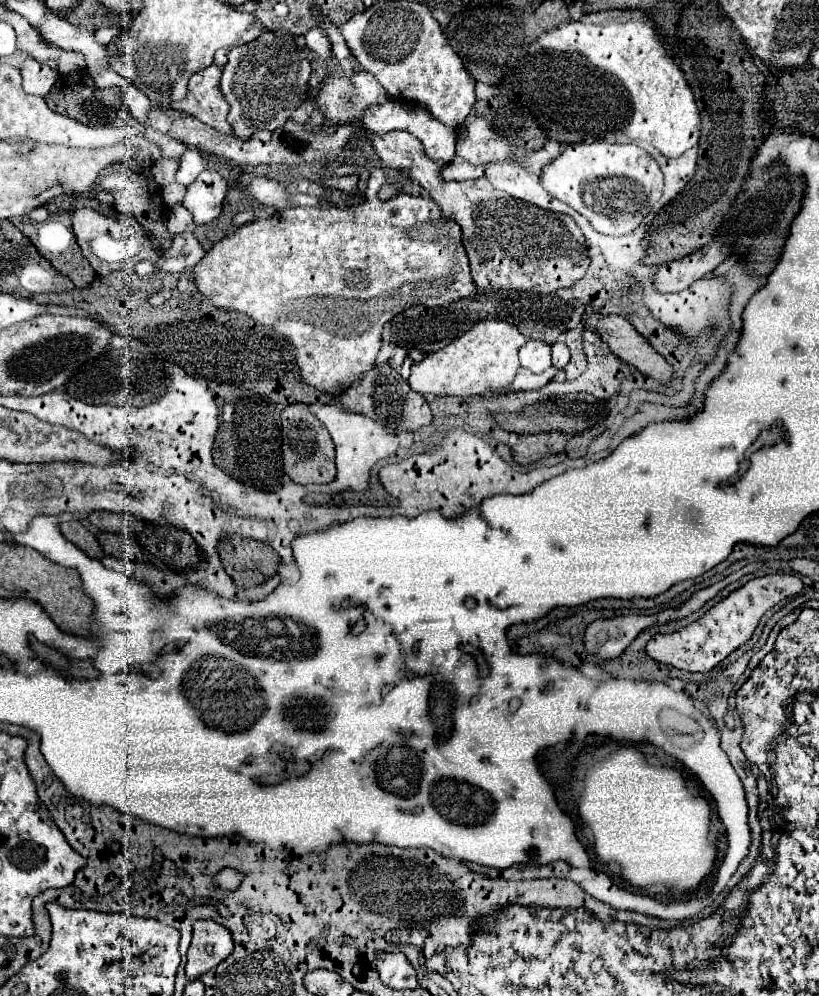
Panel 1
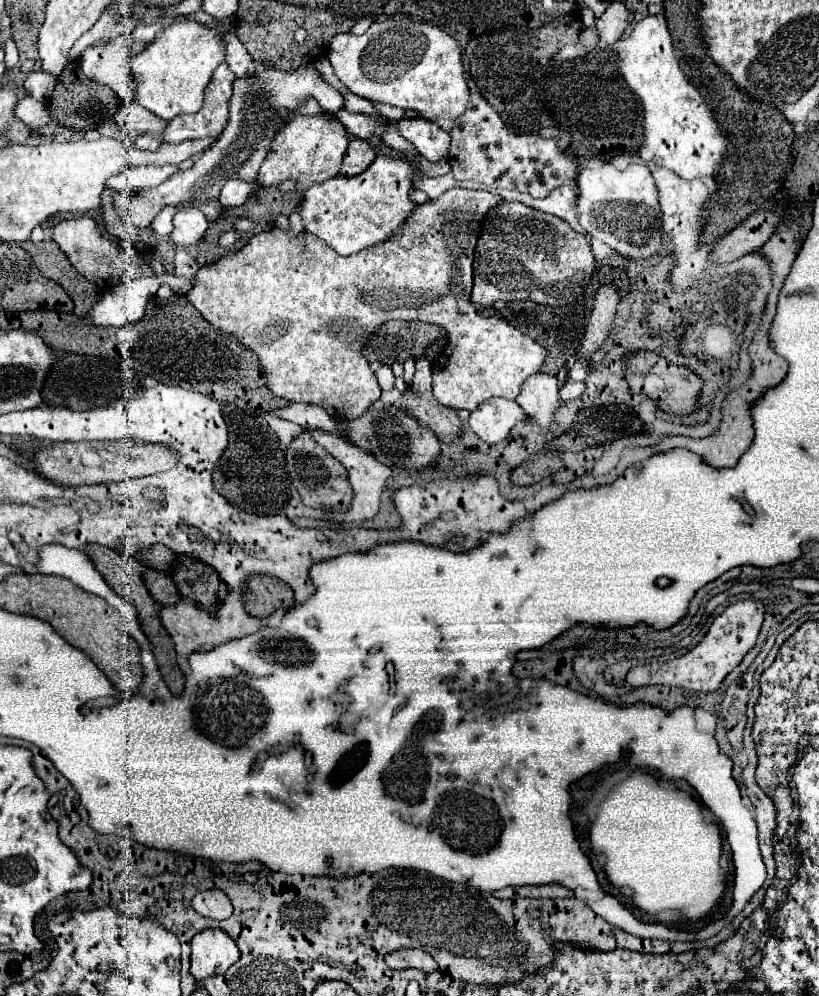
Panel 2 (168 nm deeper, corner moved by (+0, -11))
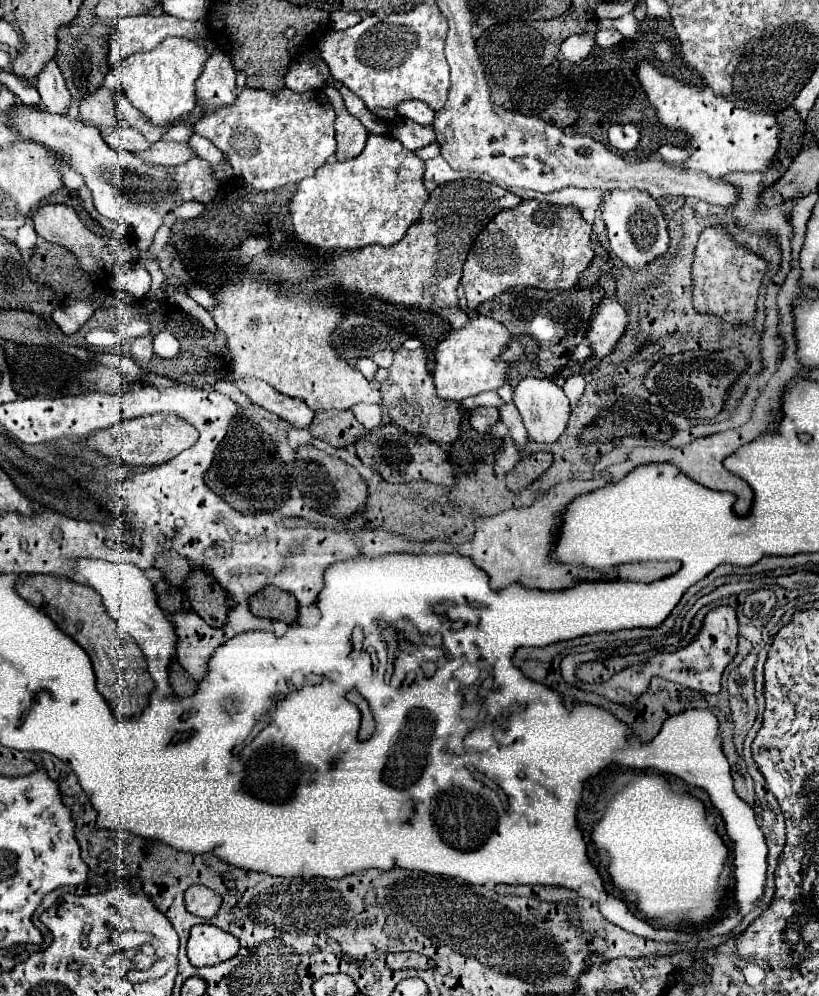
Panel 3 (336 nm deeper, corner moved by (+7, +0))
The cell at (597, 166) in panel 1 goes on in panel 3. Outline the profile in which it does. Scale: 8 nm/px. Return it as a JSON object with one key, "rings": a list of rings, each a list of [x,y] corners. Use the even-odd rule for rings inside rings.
{"rings":[[[611,191],[609,199],[603,201],[603,219],[609,233],[609,243],[613,253],[631,269],[641,269],[651,265],[655,259],[663,257],[669,249],[667,223],[665,217],[649,193],[643,191]]]}

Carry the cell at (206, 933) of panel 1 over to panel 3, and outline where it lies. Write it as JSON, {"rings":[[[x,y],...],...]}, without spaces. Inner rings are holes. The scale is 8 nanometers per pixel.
{"rings":[[[205,923],[205,925],[195,925],[191,929],[191,937],[187,943],[187,957],[195,967],[217,965],[221,961],[235,957],[237,951],[239,951],[239,941],[215,925]]]}

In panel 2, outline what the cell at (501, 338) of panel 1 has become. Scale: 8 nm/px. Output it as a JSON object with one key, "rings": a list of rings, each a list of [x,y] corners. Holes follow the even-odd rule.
{"rings":[[[452,188],[436,200],[418,204],[408,224],[404,224],[392,240],[384,240],[384,244],[364,248],[364,252],[352,256],[336,254],[322,240],[304,234],[304,230],[298,234],[278,228],[260,232],[240,250],[222,256],[214,264],[202,266],[192,278],[194,282],[186,298],[210,324],[238,336],[242,344],[262,358],[262,376],[276,396],[322,406],[338,422],[362,416],[380,398],[380,386],[362,348],[370,332],[388,320],[422,320],[448,330],[445,346],[448,352],[440,356],[432,368],[432,392],[442,406],[472,412],[480,402],[492,396],[514,400],[520,392],[520,384],[540,370],[546,350],[512,328],[504,318],[478,316],[470,300],[472,258],[480,222],[484,214],[500,202],[500,196],[484,190]]]}

